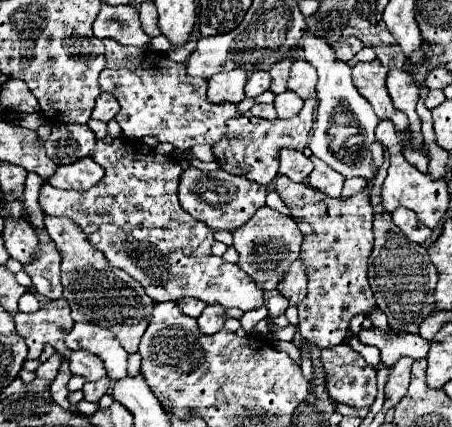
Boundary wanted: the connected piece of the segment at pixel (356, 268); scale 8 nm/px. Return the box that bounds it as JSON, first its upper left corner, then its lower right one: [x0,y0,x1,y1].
[275,175,377,349]

